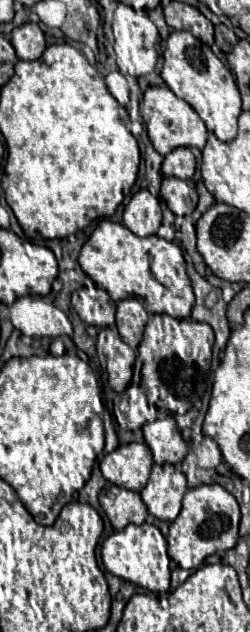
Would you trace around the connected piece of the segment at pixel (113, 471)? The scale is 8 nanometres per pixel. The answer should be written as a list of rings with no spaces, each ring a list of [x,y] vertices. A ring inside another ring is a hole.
[[[132,442],[106,454],[100,460],[100,470],[108,482],[140,492],[150,478],[152,464],[154,460],[150,448],[146,444]]]

